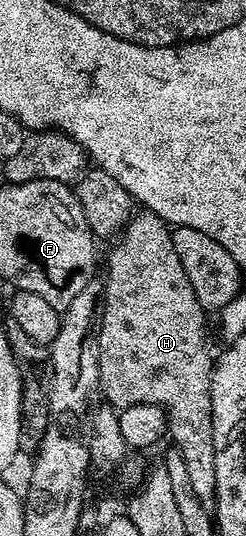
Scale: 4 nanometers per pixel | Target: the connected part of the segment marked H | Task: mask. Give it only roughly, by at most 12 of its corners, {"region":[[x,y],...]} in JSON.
{"region":[[170,224],[116,236],[100,394],[154,403],[206,508],[214,356]]}

